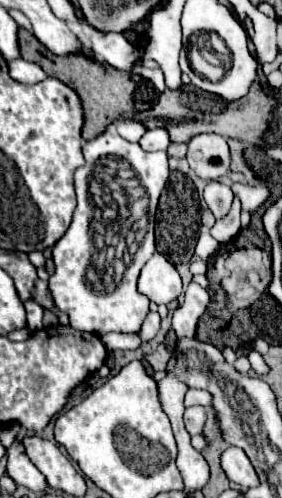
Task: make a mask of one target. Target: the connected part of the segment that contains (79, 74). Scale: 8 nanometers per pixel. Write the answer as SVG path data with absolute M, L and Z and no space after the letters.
M19 27L17 37L19 37L21 57L25 61L33 61L33 63L41 65L41 69L45 69L45 73L49 77L57 77L59 81L69 85L79 95L81 105L83 105L83 113L85 113L83 139L97 137L99 133L105 131L105 127L111 121L115 121L123 113L143 111L143 109L149 109L157 103L159 93L155 91L153 83L143 79L137 73L133 75L131 71L119 71L107 63L91 61L91 57L83 57L83 55L75 55L75 53L69 53L67 57L59 57L59 55L51 53L43 43L39 43L39 39L31 31L27 31L23 27Z

